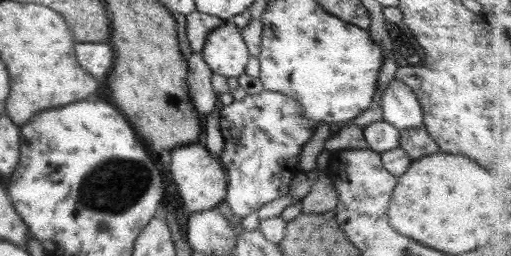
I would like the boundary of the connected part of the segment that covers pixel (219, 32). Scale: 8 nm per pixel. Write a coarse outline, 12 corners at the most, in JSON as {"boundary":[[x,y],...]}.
{"boundary":[[229,21],[209,31],[201,55],[212,73],[244,74],[249,59]]}

